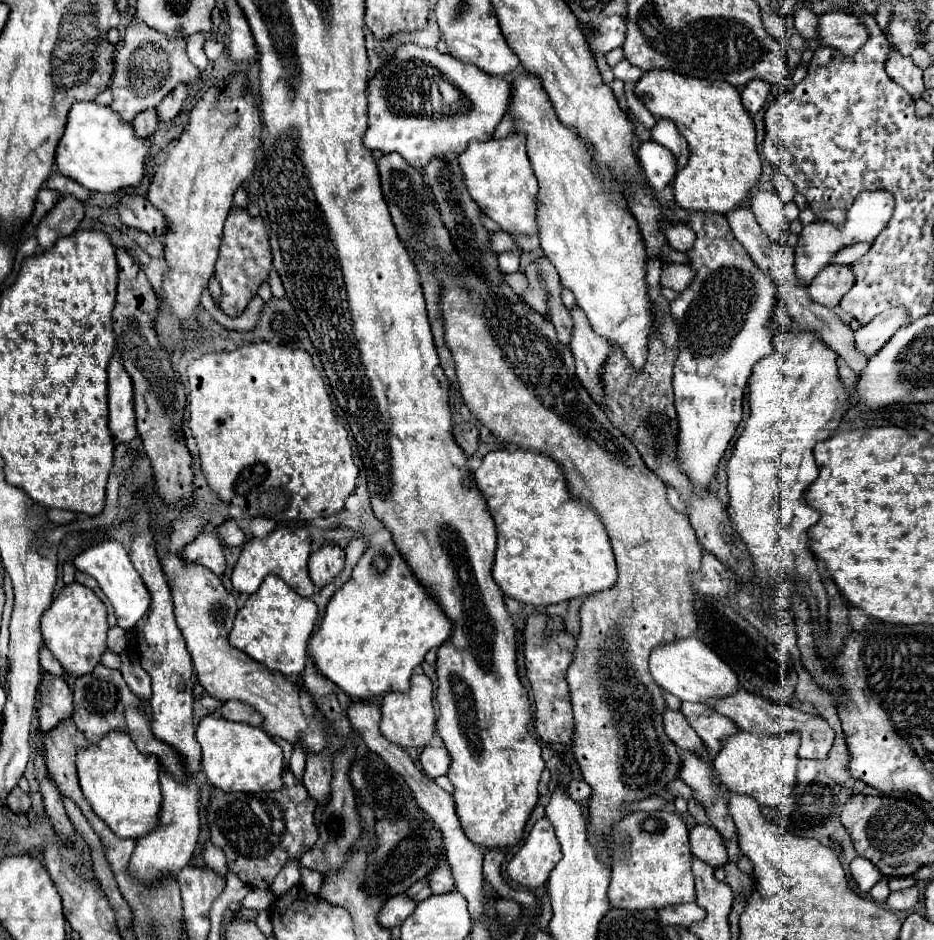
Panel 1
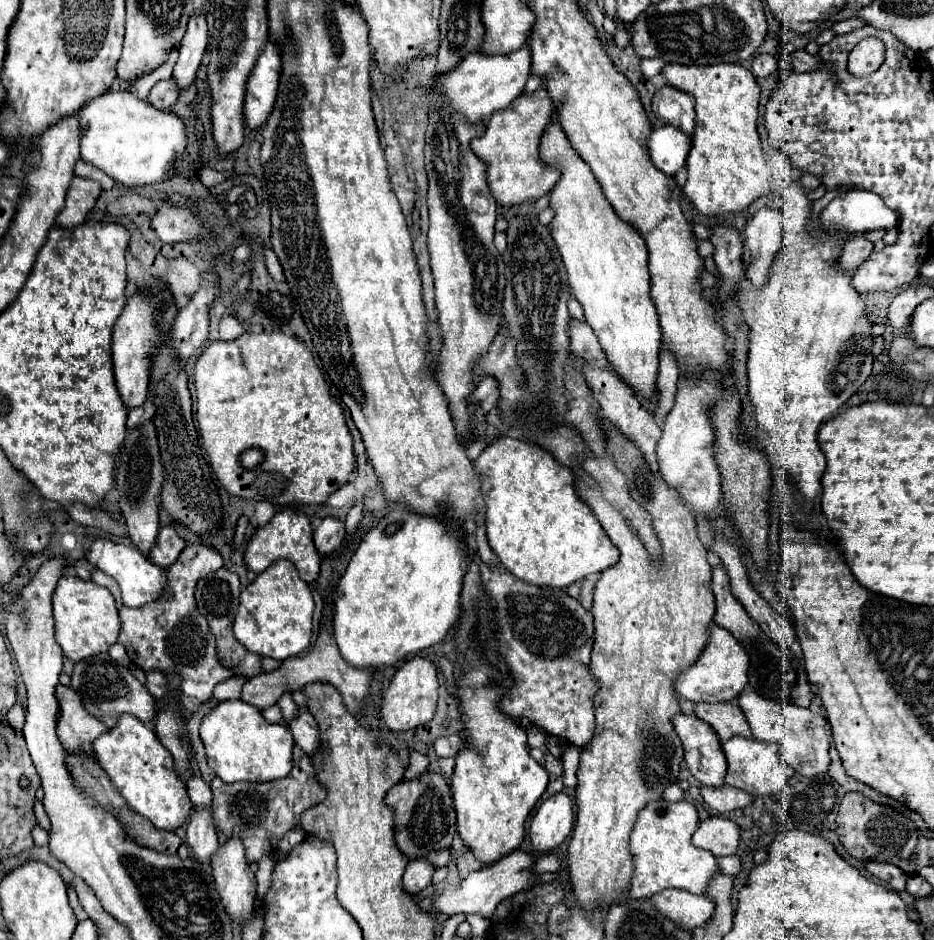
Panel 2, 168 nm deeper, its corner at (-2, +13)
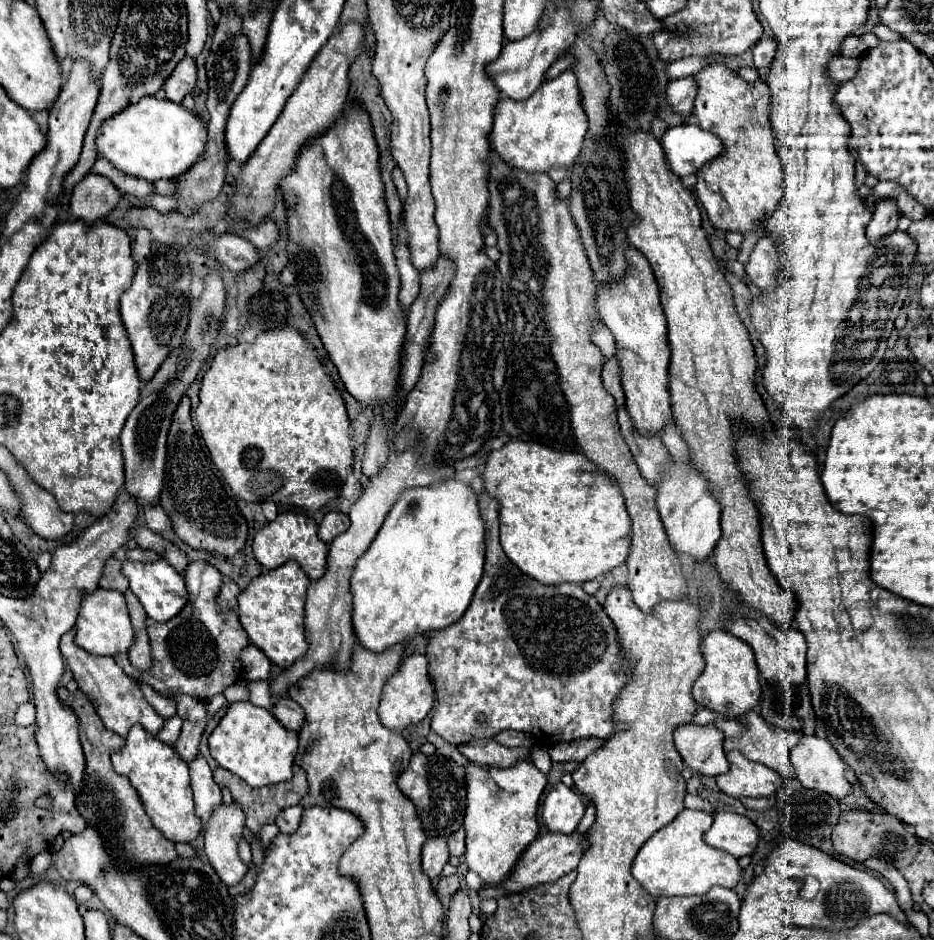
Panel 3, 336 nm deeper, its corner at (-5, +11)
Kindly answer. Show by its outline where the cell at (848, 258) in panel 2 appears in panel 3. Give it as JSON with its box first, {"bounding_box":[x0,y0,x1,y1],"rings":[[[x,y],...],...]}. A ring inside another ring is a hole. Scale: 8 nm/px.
{"bounding_box":[866,201,900,243],"rings":[[[880,201],[872,213],[872,221],[866,227],[866,239],[870,243],[878,243],[882,237],[890,235],[896,229],[900,215],[892,201]]]}

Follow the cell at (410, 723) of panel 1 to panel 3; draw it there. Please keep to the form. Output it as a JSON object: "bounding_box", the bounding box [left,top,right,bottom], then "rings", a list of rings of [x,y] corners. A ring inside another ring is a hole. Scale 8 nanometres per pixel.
{"bounding_box":[378,655,434,731],"rings":[[[410,655],[404,661],[404,665],[400,665],[398,671],[388,679],[382,693],[378,717],[382,725],[388,727],[390,731],[402,731],[408,725],[420,723],[430,713],[432,707],[434,707],[434,685],[428,675],[428,659],[424,655]]]}

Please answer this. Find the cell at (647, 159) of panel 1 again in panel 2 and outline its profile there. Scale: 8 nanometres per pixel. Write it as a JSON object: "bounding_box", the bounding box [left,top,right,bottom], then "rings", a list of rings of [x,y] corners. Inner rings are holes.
{"bounding_box":[649,125,693,175],"rings":[[[671,125],[653,129],[649,137],[649,153],[653,165],[669,175],[675,175],[685,165],[691,147],[693,147],[691,137]]]}

